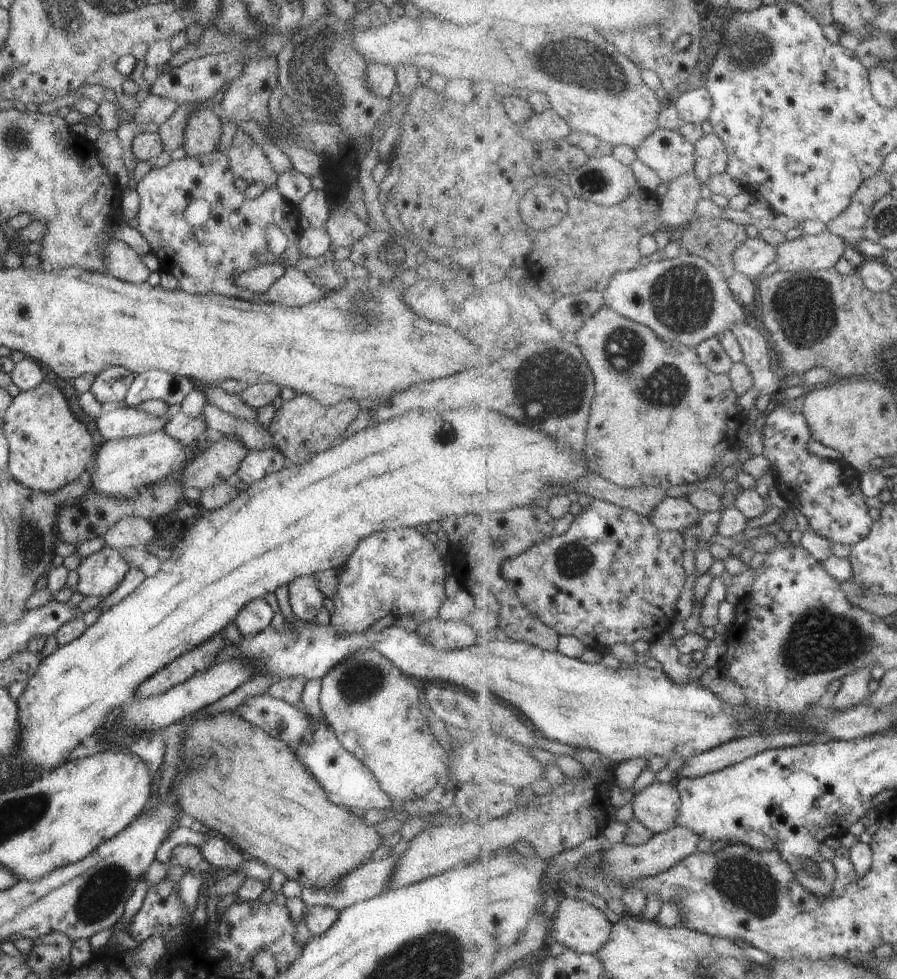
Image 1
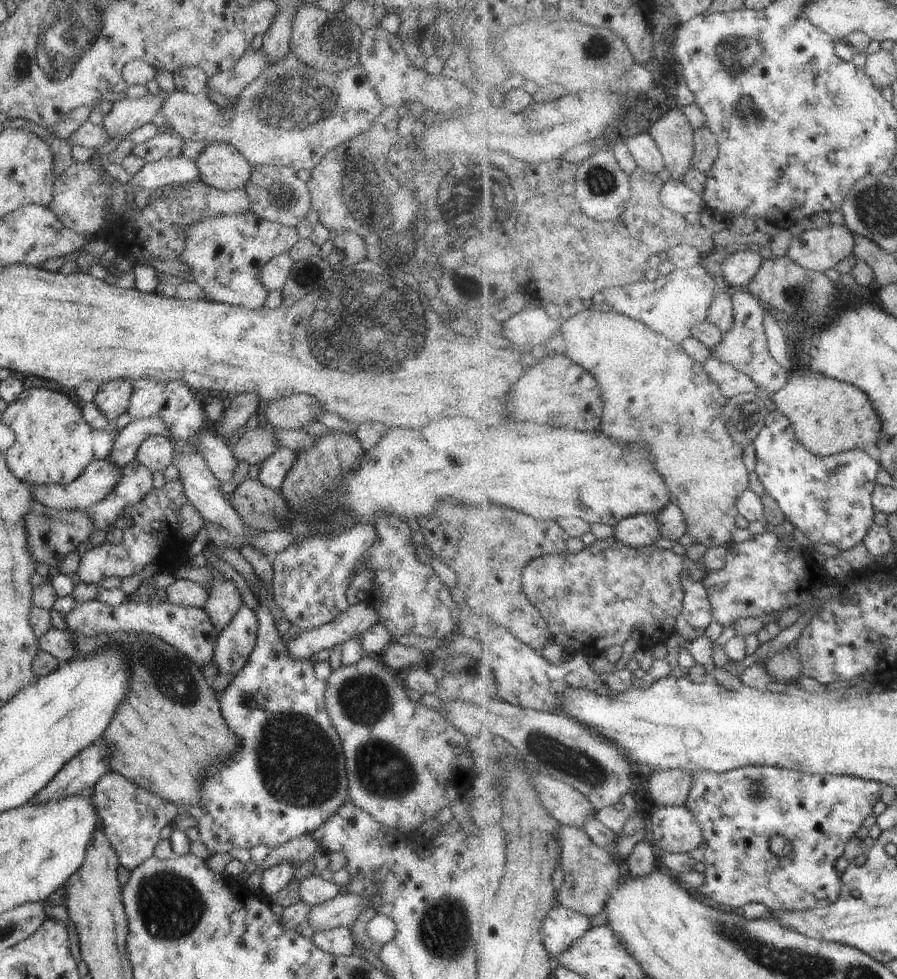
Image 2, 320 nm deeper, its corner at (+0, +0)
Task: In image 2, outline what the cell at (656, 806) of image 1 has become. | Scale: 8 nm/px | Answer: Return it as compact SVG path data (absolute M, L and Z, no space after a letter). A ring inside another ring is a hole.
M658 807L648 822L648 835L658 850L688 853L706 842L694 813L682 807Z

